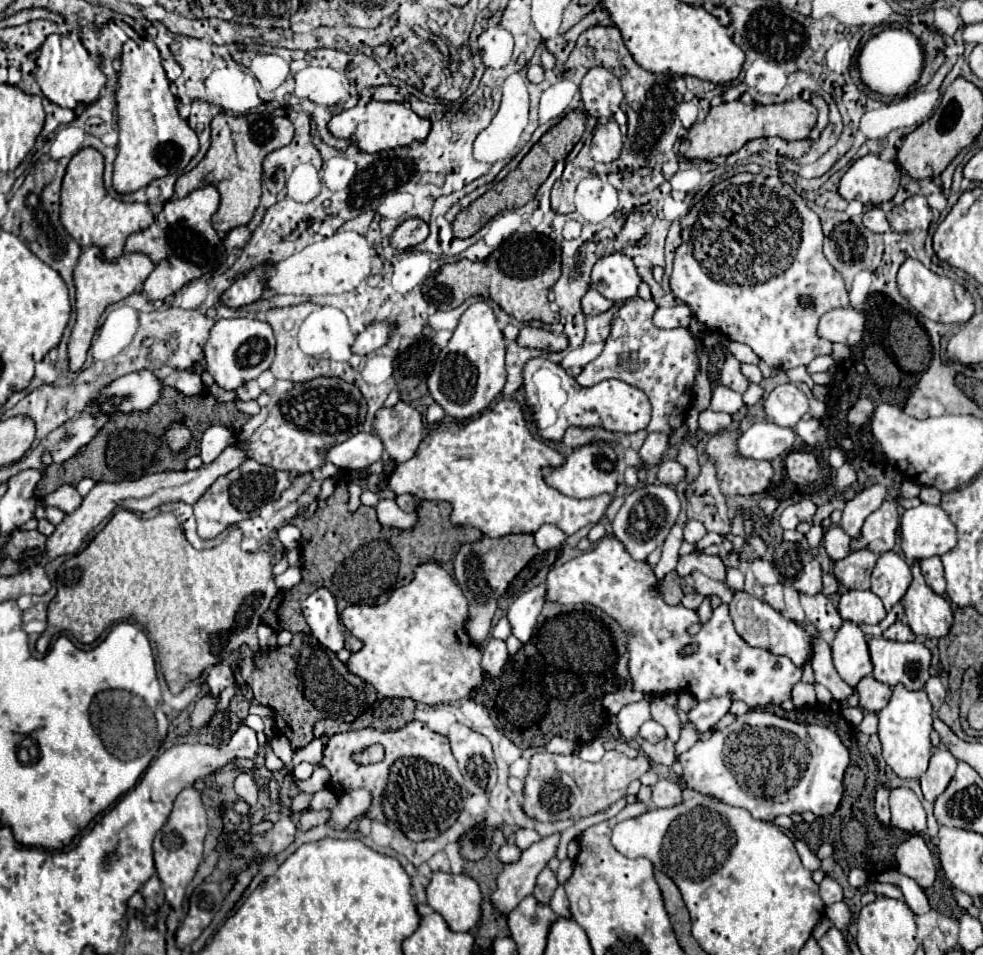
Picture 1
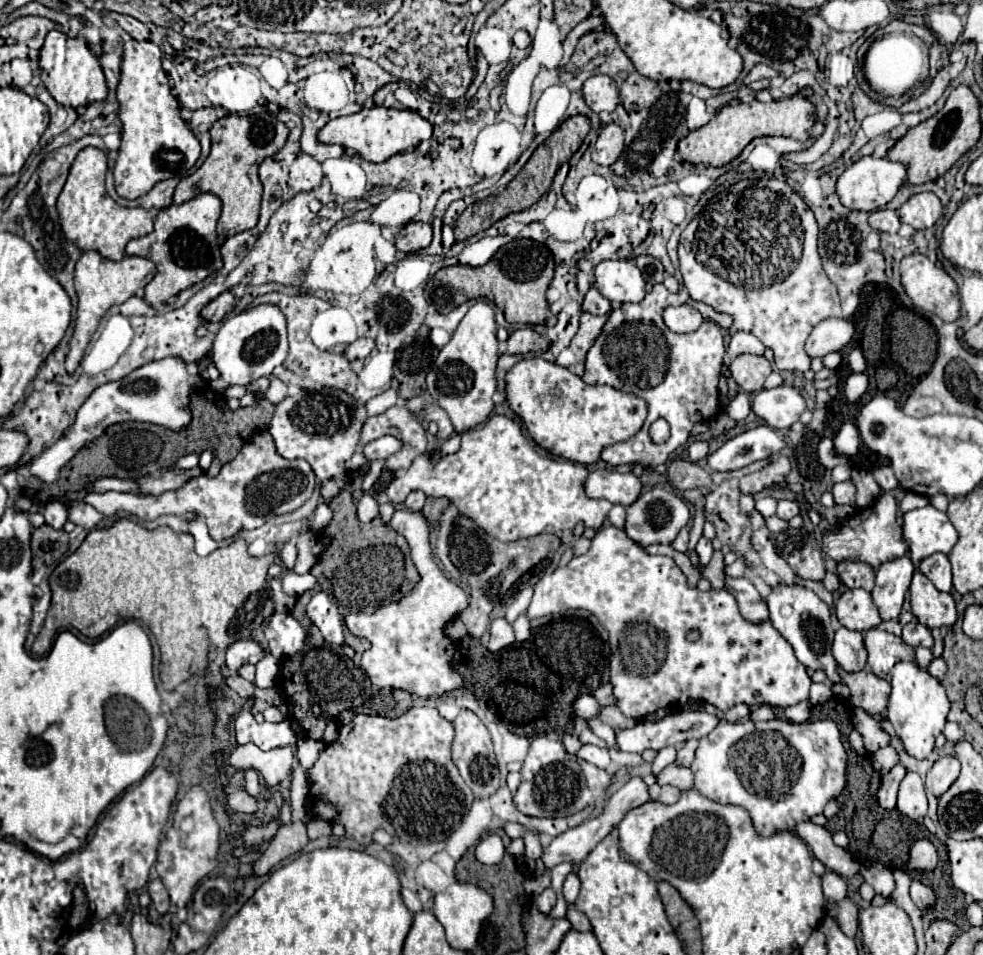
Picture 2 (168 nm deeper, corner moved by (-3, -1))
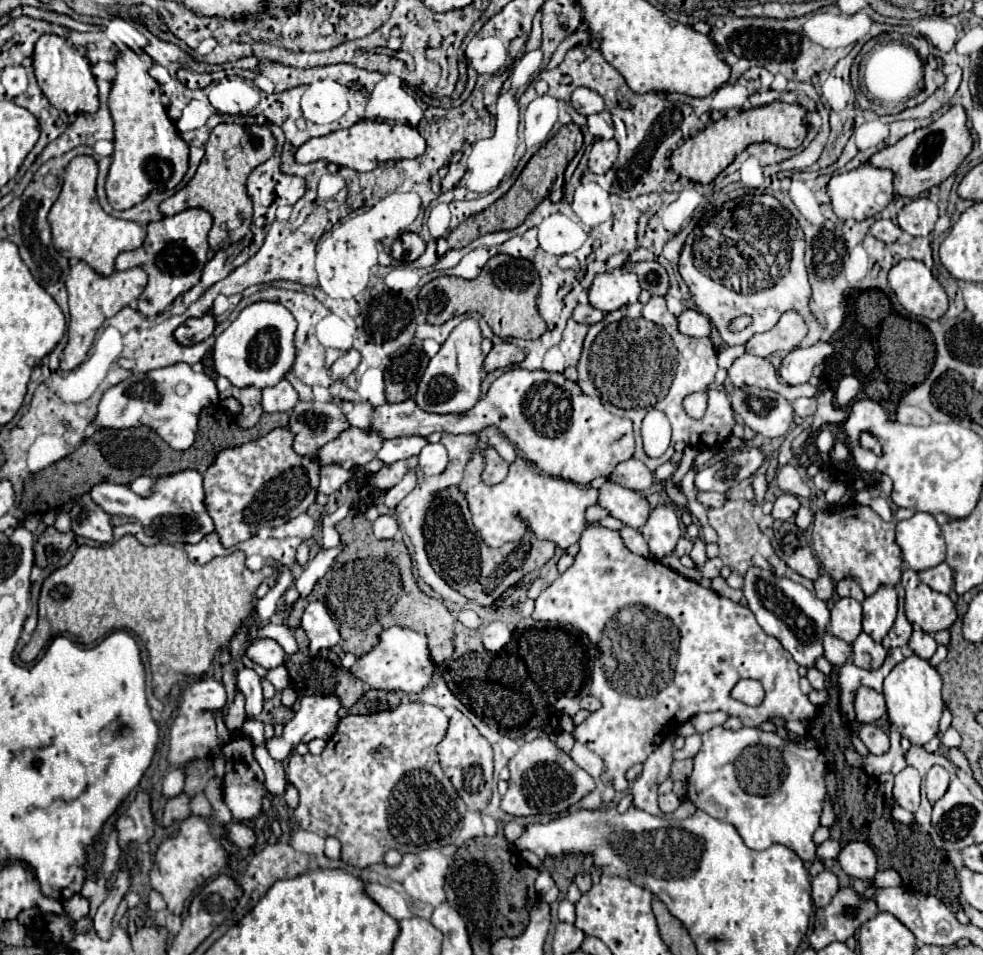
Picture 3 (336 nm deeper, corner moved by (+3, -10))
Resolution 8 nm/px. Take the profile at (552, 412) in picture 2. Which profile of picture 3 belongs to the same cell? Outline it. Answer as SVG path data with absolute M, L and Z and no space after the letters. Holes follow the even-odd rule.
M512 368L504 372L500 378L494 380L488 394L476 402L476 406L464 414L428 414L416 406L414 400L404 400L398 404L382 404L372 410L370 418L370 430L378 432L384 440L388 438L400 438L400 436L430 436L432 432L452 432L452 434L476 434L486 426L496 426L500 432L508 436L512 444L542 472L554 478L570 480L576 484L590 484L598 476L610 476L612 470L632 458L634 454L634 430L632 422L628 418L620 418L610 414L600 398L586 396L580 386L564 374L552 374L546 370L524 370L524 368Z

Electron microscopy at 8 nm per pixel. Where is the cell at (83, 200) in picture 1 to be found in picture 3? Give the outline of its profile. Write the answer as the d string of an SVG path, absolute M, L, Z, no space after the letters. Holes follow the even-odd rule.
M76 156L64 172L64 182L62 182L62 192L58 200L54 202L48 222L52 228L52 242L54 248L64 254L66 258L78 258L84 260L92 270L96 270L100 276L110 276L114 272L114 260L120 252L126 250L136 250L142 246L146 238L146 228L120 220L114 216L108 216L102 206L98 204L96 196L96 174L98 174L98 164L90 156Z

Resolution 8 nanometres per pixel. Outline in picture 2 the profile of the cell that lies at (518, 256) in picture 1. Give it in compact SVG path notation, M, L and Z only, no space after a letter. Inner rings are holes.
M514 239L504 247L500 247L494 253L494 257L482 267L470 267L470 265L442 267L426 283L424 297L430 305L436 307L438 313L450 313L452 309L460 307L470 299L488 297L504 311L508 323L552 325L556 317L548 307L546 291L554 279L554 269L556 261L544 243L532 239Z

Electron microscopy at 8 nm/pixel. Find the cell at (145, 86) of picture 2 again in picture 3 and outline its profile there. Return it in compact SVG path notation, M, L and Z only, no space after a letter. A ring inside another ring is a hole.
M130 48L120 52L114 62L116 78L108 96L114 120L114 154L106 178L108 202L114 210L128 210L150 192L176 188L188 170L188 144L160 102L160 84L148 74L152 64L150 56L138 56Z

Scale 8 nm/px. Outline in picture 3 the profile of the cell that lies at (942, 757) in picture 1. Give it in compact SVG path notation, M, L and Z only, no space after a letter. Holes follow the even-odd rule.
M942 766L930 768L930 772L924 778L924 784L926 784L926 796L932 804L944 796L944 792L948 790L948 782L950 782L950 774Z

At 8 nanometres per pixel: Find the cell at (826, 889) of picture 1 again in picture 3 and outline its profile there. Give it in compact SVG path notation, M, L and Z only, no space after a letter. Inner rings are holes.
M826 870L826 872L820 872L816 878L812 878L812 900L814 900L814 906L820 908L820 906L826 906L832 896L836 894L838 890L838 878L834 876L834 872Z

